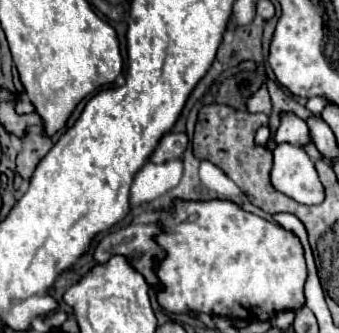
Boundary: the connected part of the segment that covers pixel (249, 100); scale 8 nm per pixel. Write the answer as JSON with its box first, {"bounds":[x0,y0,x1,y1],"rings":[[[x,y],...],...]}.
{"bounds":[244,83,272,115],"rings":[[[260,83],[254,91],[250,91],[244,99],[246,111],[250,113],[264,113],[270,115],[272,113],[272,101],[270,101],[270,93],[266,89],[266,83]]]}

